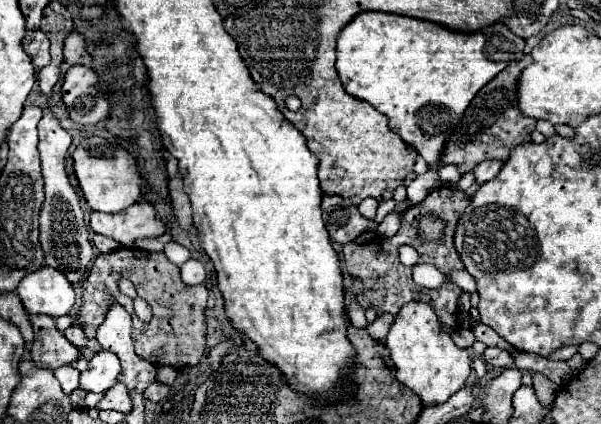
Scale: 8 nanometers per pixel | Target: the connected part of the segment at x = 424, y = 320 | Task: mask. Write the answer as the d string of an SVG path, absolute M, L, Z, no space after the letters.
M409 302L401 308L395 318L393 328L389 330L385 346L389 348L391 360L397 368L397 380L413 390L425 406L435 406L445 402L457 390L465 386L465 380L471 372L469 352L457 348L449 334L443 332L435 312L429 304Z

